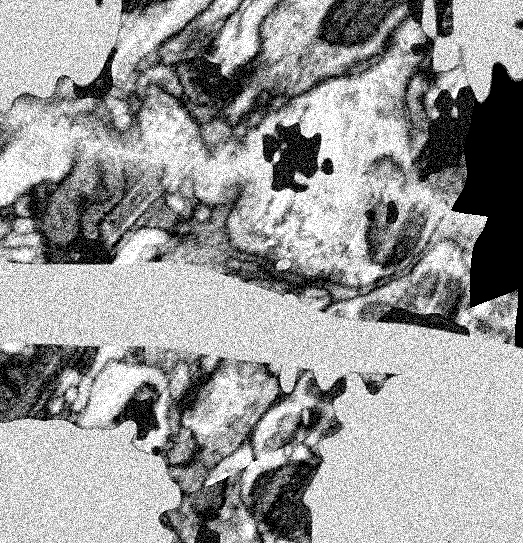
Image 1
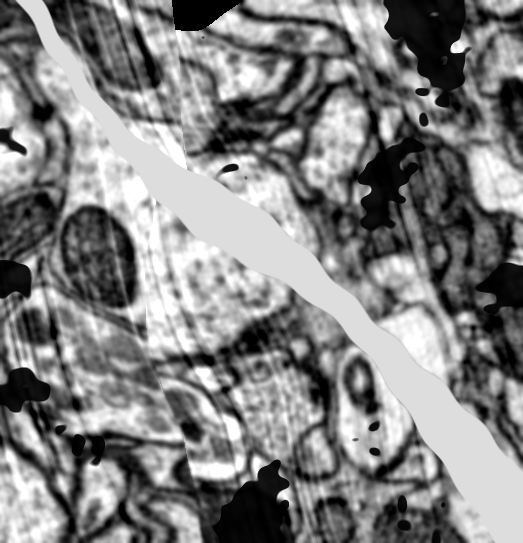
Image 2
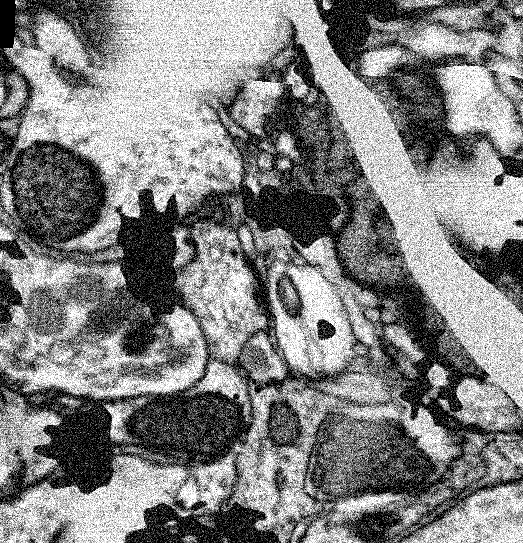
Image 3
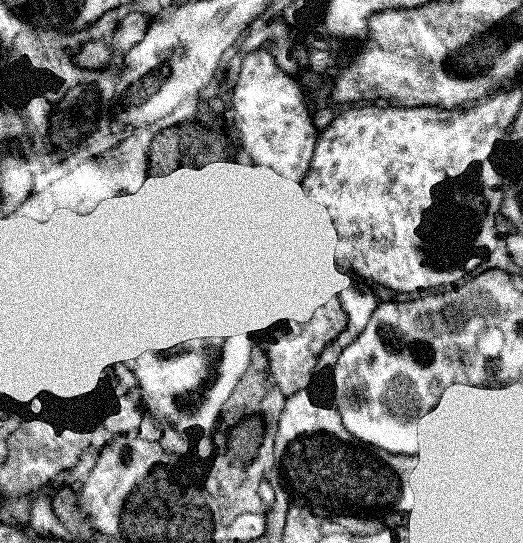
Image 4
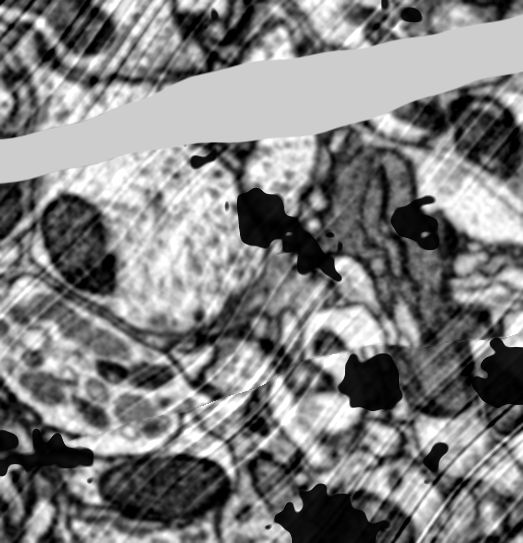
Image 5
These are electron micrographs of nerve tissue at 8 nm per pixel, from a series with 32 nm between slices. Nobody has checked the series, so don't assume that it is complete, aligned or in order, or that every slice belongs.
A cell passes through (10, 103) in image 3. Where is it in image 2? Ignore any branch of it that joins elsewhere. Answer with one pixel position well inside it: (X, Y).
(57, 141)

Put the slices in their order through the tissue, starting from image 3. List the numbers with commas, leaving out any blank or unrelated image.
3, 2, 1, 5, 4

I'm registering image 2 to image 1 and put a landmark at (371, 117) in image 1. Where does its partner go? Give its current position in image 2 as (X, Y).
(102, 170)

